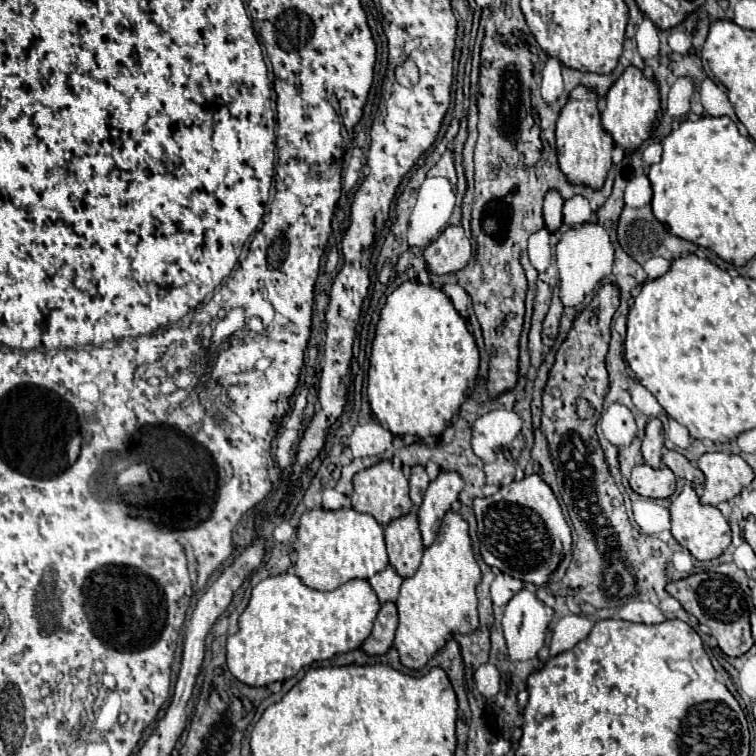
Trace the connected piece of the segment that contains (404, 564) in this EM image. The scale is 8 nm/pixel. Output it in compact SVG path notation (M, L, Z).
M411 510L409 514L395 518L385 526L385 542L389 564L403 576L413 576L417 566L421 564L423 554L423 540L417 522L417 512Z

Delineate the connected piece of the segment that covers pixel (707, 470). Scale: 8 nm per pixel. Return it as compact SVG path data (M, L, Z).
M703 454L699 468L705 474L701 504L717 506L719 502L735 498L755 478L751 466L737 454Z

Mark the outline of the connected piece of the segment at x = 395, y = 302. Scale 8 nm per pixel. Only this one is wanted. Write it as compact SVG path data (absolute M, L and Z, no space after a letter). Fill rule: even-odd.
M403 282L389 296L379 314L369 358L367 398L377 422L397 436L441 436L459 406L471 396L479 370L479 352L465 318L455 310L449 296L433 284Z

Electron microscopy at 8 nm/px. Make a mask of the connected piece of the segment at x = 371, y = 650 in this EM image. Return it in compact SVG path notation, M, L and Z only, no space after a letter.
M385 602L381 604L381 610L375 618L371 636L363 642L361 648L367 654L385 654L393 644L395 630L397 630L397 608L393 602Z

